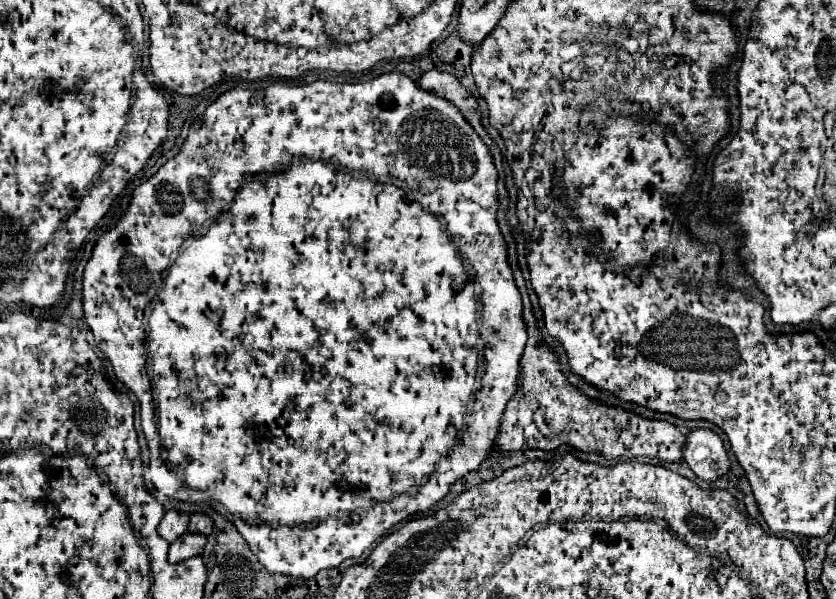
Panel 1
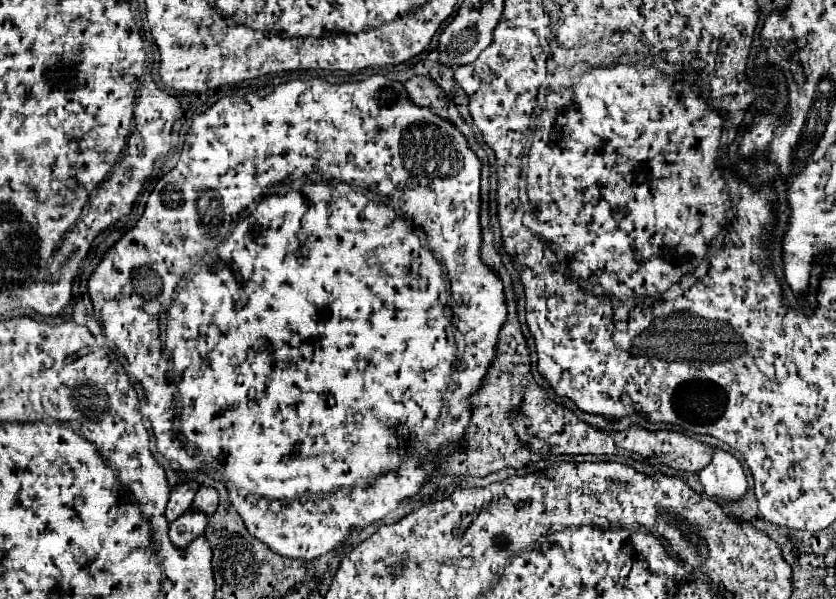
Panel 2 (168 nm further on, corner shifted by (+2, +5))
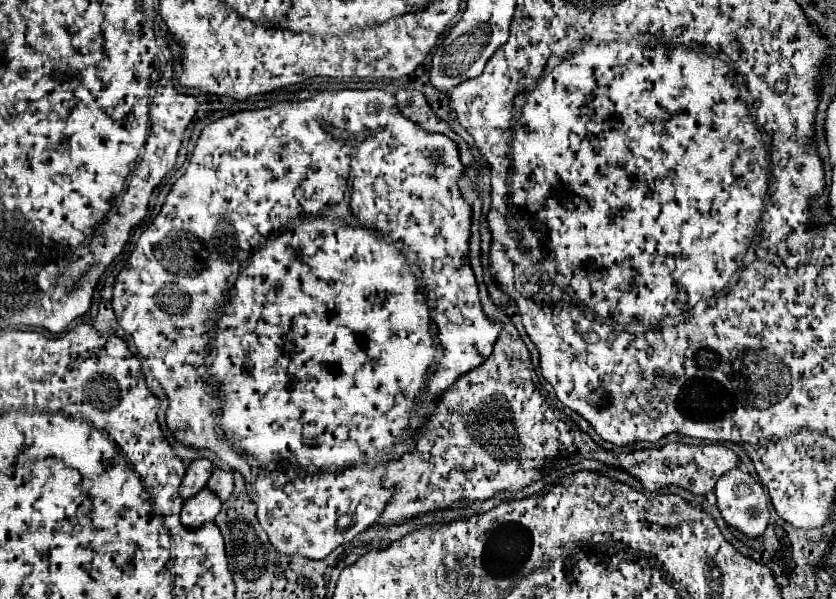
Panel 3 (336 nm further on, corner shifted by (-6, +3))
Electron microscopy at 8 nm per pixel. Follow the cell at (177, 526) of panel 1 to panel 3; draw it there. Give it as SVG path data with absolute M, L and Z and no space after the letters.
M198 458L198 460L194 460L194 462L190 464L190 468L186 470L186 476L184 476L182 484L180 484L180 496L182 496L184 500L196 496L196 494L206 486L206 482L208 482L212 470L214 470L212 460L208 460L208 458Z

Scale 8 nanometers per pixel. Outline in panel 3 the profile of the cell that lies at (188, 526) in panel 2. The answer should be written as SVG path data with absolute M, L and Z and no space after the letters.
M202 488L202 492L198 492L198 496L192 496L190 500L184 502L180 520L188 528L198 528L204 522L214 520L220 506L222 506L222 502L218 500L218 496L210 488Z

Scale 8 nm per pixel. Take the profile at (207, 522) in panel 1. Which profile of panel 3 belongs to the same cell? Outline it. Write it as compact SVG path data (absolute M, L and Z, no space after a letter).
M214 468L208 488L212 488L220 496L220 500L228 500L228 496L232 494L232 488L234 488L232 472L230 470L222 470L222 468Z

